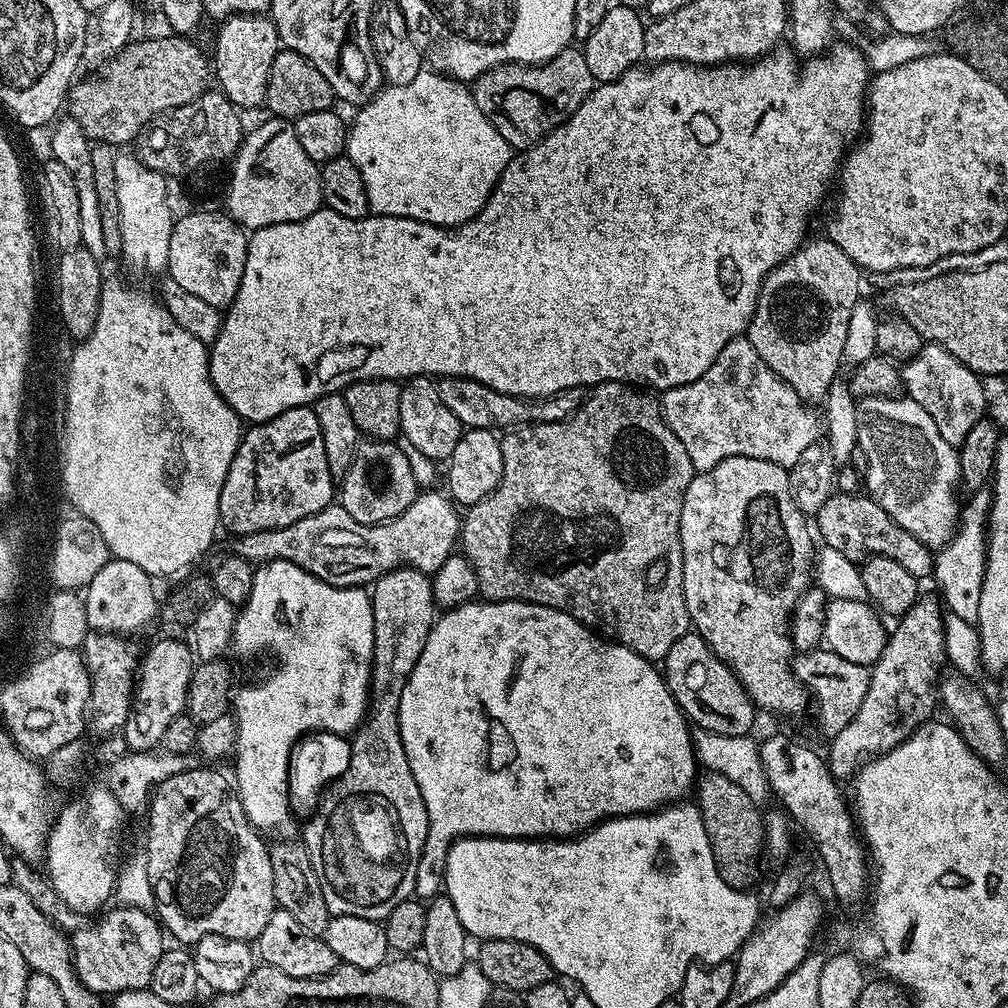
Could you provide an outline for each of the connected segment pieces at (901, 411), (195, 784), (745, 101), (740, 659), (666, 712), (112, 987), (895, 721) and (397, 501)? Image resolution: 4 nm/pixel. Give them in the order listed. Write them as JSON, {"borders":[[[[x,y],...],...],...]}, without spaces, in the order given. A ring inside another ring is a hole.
{"borders":[[[[865,396],[857,399],[858,452],[868,463],[868,488],[873,500],[902,530],[914,534],[918,542],[928,548],[946,548],[958,531],[961,523],[962,500],[956,497],[962,485],[960,479],[959,454],[957,449],[934,426],[934,418],[918,402],[911,398],[900,400],[896,396]]],[[[199,766],[194,769],[186,770],[184,773],[174,774],[164,781],[155,785],[154,791],[150,797],[150,807],[147,809],[148,816],[148,856],[146,863],[148,866],[148,877],[152,893],[156,899],[154,909],[155,915],[162,921],[167,935],[172,936],[174,941],[184,946],[195,945],[200,937],[206,934],[218,934],[231,940],[255,941],[261,934],[262,929],[266,927],[266,922],[270,922],[270,914],[276,911],[278,905],[276,895],[274,894],[274,870],[272,869],[272,853],[269,845],[264,845],[264,840],[259,831],[253,828],[251,822],[246,818],[244,807],[240,801],[239,795],[234,791],[233,785],[220,772],[215,772],[212,768]]],[[[833,43],[827,54],[821,55],[819,58],[809,59],[812,61],[801,72],[800,64],[796,59],[798,59],[797,53],[791,47],[780,46],[745,64],[740,62],[725,62],[719,66],[701,66],[687,62],[656,62],[651,66],[631,68],[631,70],[626,74],[622,74],[616,80],[597,83],[593,87],[592,93],[582,102],[582,106],[578,106],[578,110],[574,110],[574,114],[565,124],[557,126],[553,132],[549,132],[547,136],[543,136],[532,147],[523,149],[519,154],[513,155],[512,160],[504,168],[504,173],[496,181],[496,187],[492,189],[491,196],[489,196],[488,201],[486,201],[478,215],[469,220],[467,224],[459,225],[459,227],[427,224],[421,220],[406,218],[405,216],[378,216],[369,214],[361,220],[355,220],[354,218],[342,218],[342,214],[338,214],[329,208],[321,207],[320,211],[310,214],[305,220],[290,222],[289,224],[271,224],[265,228],[255,229],[251,233],[248,242],[246,270],[242,274],[240,289],[234,298],[234,302],[229,304],[223,313],[218,338],[210,345],[208,369],[210,370],[210,378],[218,390],[218,394],[234,409],[241,421],[254,425],[266,422],[270,418],[282,414],[288,408],[311,406],[324,396],[329,396],[331,392],[340,392],[347,388],[348,385],[362,380],[400,382],[405,378],[413,376],[431,377],[433,374],[436,374],[432,372],[444,372],[440,374],[448,378],[466,376],[474,380],[481,380],[487,388],[493,388],[499,392],[505,392],[511,396],[519,396],[521,398],[553,396],[567,388],[583,389],[585,387],[584,384],[595,386],[603,384],[606,380],[622,380],[633,386],[648,386],[644,384],[653,384],[657,390],[694,382],[702,374],[706,374],[706,370],[714,362],[714,358],[718,358],[718,354],[722,354],[722,350],[728,343],[743,337],[747,333],[748,323],[754,314],[754,306],[756,305],[756,299],[760,293],[762,282],[767,278],[771,268],[776,267],[777,264],[781,264],[791,252],[796,251],[801,244],[805,243],[806,235],[804,236],[804,231],[808,228],[808,216],[814,215],[816,207],[823,202],[824,195],[828,192],[828,183],[831,180],[833,183],[837,179],[842,167],[842,161],[849,151],[850,145],[857,139],[858,133],[866,124],[866,93],[870,83],[870,67],[868,60],[859,47],[853,46],[851,48],[848,44]]],[[[735,456],[718,462],[705,472],[696,472],[692,477],[690,486],[684,495],[682,502],[682,514],[680,515],[680,541],[682,542],[682,570],[684,571],[684,597],[686,598],[686,610],[691,627],[708,643],[709,648],[716,653],[718,659],[728,665],[728,669],[742,682],[742,686],[748,691],[748,696],[757,709],[768,712],[777,712],[780,716],[800,716],[810,708],[810,693],[799,677],[793,671],[793,661],[787,660],[788,651],[793,651],[794,645],[790,639],[790,621],[796,610],[796,603],[804,597],[810,587],[810,581],[814,576],[814,547],[812,548],[812,536],[808,533],[809,521],[796,505],[792,495],[790,482],[788,481],[789,469],[783,464],[775,464],[772,460],[764,460],[759,456]]],[[[465,602],[459,606],[453,607],[449,616],[441,615],[439,619],[433,623],[430,634],[426,638],[426,646],[422,650],[422,654],[418,658],[418,662],[412,667],[412,673],[408,675],[408,681],[404,683],[404,689],[400,695],[400,715],[398,717],[398,731],[400,733],[400,741],[404,747],[406,758],[410,762],[410,770],[414,774],[414,782],[418,782],[418,790],[422,794],[422,802],[428,811],[428,837],[424,843],[422,854],[418,858],[418,870],[414,870],[414,893],[421,901],[427,902],[441,891],[442,881],[444,879],[444,856],[448,853],[448,847],[455,840],[459,840],[461,836],[506,836],[519,840],[521,838],[571,838],[589,828],[593,824],[600,823],[601,820],[607,820],[613,816],[634,816],[651,812],[661,806],[667,805],[669,802],[679,801],[688,791],[693,791],[694,785],[697,783],[698,759],[694,747],[694,732],[690,727],[690,721],[685,716],[684,711],[676,704],[672,692],[668,689],[668,685],[664,682],[664,677],[659,671],[656,672],[651,663],[645,660],[634,650],[625,648],[623,644],[609,642],[607,639],[601,638],[589,625],[581,624],[571,616],[569,612],[563,612],[557,608],[550,606],[542,606],[541,604],[525,604],[523,602],[479,602],[480,604],[471,604]]],[[[116,906],[113,912],[105,911],[100,924],[85,923],[71,933],[72,963],[76,965],[76,973],[83,985],[99,996],[113,996],[130,989],[149,987],[158,960],[165,952],[166,932],[161,921],[151,911],[143,908],[126,908]]],[[[922,594],[917,597],[916,604],[895,623],[896,628],[889,633],[888,642],[882,654],[871,667],[869,690],[856,712],[856,716],[844,726],[843,730],[831,737],[830,748],[826,751],[828,769],[837,780],[849,779],[855,775],[863,758],[874,755],[883,755],[894,746],[902,743],[920,725],[923,725],[933,716],[931,700],[942,668],[947,665],[945,650],[945,617],[944,608],[937,595]]],[[[369,439],[357,443],[356,453],[338,484],[338,504],[363,524],[383,524],[400,516],[415,502],[418,487],[407,455],[394,442]]]]}

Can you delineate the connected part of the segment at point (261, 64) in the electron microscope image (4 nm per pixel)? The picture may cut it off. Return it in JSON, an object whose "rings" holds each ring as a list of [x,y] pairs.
{"rings":[[[267,15],[255,16],[229,16],[219,25],[220,33],[216,36],[216,66],[214,62],[214,80],[216,78],[219,91],[224,97],[235,104],[237,109],[256,108],[266,101],[266,86],[270,78],[270,66],[274,58],[282,50],[280,36],[276,33],[276,23]]]}

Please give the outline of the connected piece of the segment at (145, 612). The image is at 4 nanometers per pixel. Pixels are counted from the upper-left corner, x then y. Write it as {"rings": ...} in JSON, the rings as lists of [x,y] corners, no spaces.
{"rings":[[[111,559],[88,584],[83,597],[88,614],[89,629],[97,633],[114,632],[117,634],[133,634],[144,628],[156,616],[156,592],[152,589],[153,577],[136,566],[134,562]]]}

